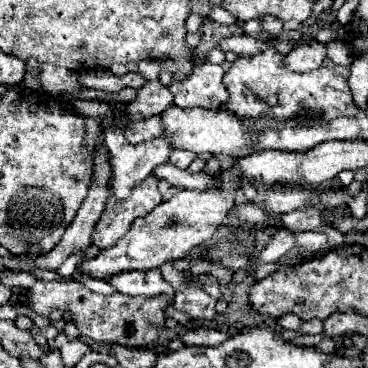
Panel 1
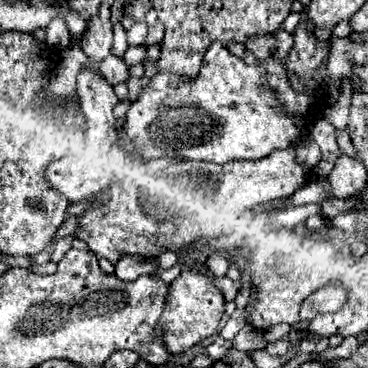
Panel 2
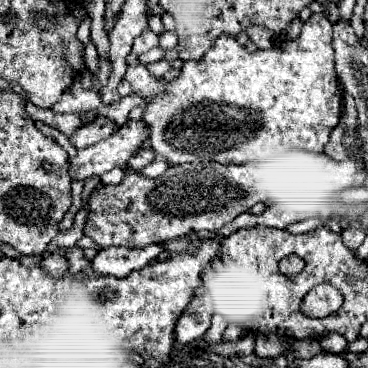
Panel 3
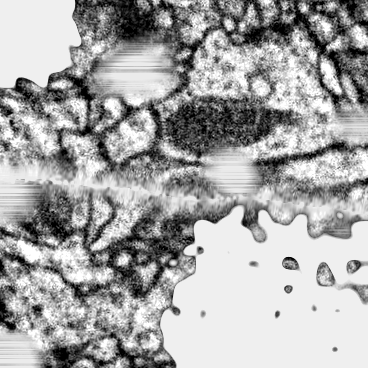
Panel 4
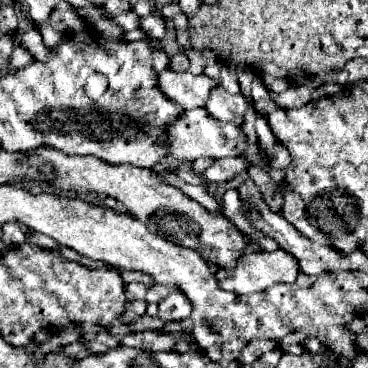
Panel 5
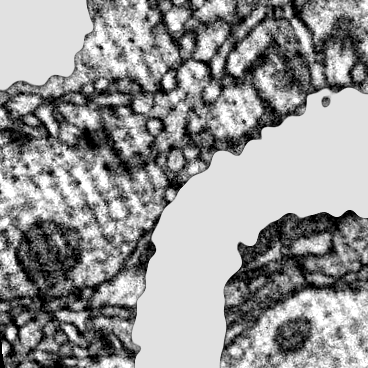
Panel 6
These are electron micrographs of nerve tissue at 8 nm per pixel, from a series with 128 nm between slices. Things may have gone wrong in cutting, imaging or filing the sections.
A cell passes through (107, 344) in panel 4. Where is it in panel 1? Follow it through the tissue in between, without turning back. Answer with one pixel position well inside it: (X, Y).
(136, 360)

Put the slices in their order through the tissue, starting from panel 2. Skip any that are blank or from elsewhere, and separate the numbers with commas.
2, 3, 4, 5, 1, 6

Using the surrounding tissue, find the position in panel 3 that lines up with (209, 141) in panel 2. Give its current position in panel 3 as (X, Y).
(217, 144)

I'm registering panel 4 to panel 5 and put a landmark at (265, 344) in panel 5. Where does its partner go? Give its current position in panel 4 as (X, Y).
(113, 346)

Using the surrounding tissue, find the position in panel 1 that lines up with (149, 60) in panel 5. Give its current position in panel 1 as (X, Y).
(218, 60)

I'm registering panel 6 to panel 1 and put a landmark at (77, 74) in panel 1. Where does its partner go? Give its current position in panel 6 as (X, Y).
(51, 108)

